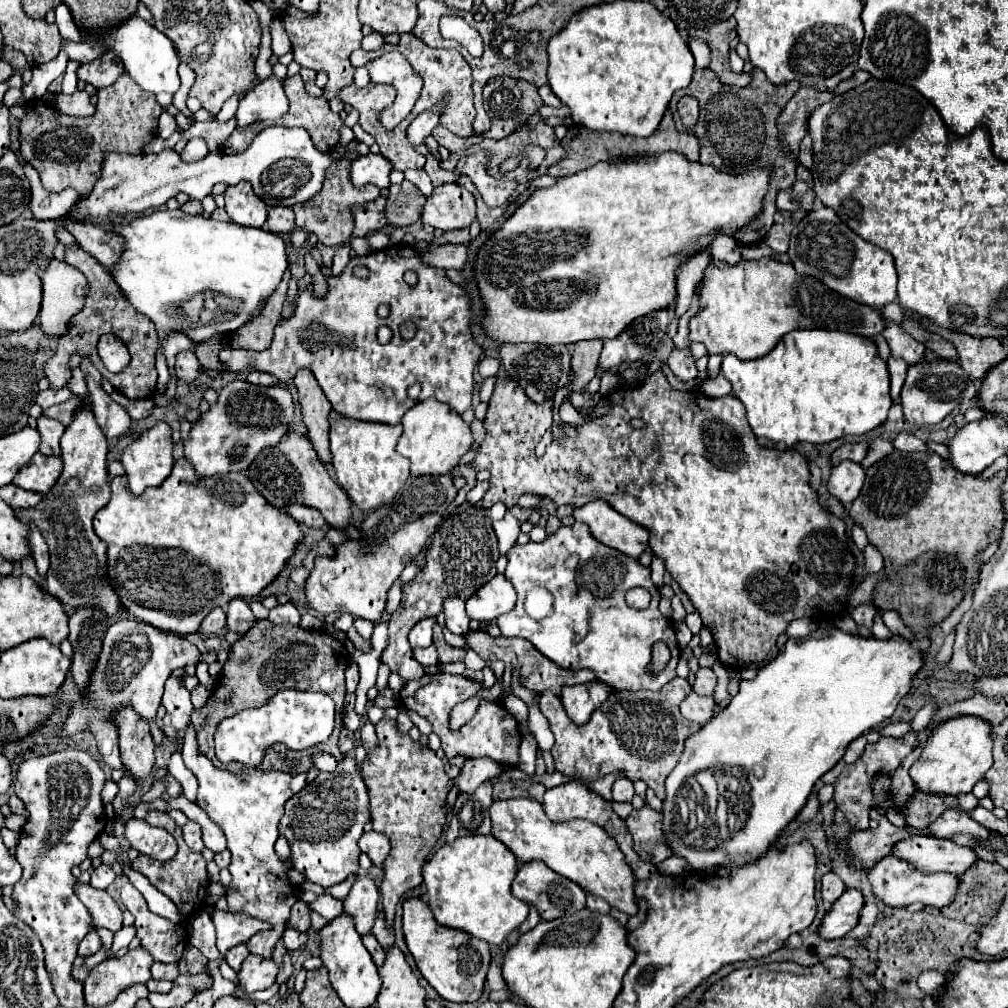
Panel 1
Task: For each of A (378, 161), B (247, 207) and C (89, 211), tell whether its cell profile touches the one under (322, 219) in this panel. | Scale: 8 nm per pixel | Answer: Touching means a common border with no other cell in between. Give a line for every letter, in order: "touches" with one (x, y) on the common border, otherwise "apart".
A: touches (360, 185)
B: apart
C: touches (321, 185)

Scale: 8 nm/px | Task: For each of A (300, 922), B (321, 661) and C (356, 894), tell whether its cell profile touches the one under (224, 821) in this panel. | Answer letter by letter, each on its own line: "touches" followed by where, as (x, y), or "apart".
A: touches (290, 911)
B: touches (208, 757)
C: apart

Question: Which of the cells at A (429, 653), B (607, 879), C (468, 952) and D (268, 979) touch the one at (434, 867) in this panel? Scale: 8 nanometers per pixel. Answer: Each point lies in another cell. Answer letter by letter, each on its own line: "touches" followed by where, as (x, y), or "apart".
A: apart
B: touches (505, 847)
C: touches (452, 927)
D: apart

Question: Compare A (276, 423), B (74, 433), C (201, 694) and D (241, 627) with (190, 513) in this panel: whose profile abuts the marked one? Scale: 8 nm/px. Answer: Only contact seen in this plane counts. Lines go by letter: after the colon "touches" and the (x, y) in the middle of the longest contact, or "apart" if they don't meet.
A: touches (215, 474)
B: touches (106, 546)
C: apart
D: touches (237, 597)

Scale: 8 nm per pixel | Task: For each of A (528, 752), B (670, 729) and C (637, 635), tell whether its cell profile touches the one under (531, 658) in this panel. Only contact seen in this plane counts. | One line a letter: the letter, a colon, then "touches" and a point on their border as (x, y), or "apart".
A: apart
B: touches (550, 692)
C: touches (551, 659)

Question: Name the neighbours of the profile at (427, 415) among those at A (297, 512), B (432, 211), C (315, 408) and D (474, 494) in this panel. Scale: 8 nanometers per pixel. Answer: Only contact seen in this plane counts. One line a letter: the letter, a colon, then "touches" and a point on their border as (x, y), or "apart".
A: apart
B: apart
C: apart
D: apart

